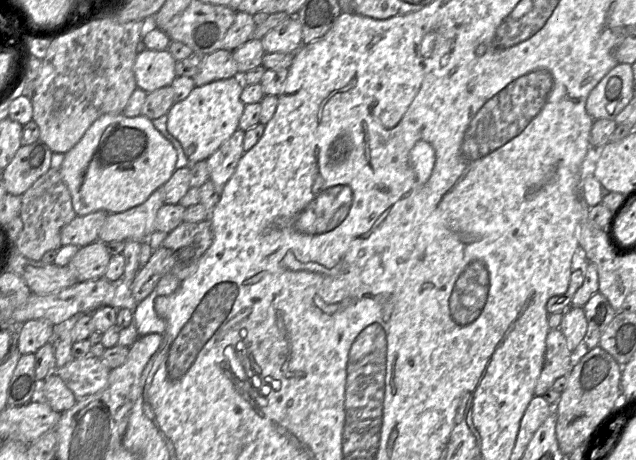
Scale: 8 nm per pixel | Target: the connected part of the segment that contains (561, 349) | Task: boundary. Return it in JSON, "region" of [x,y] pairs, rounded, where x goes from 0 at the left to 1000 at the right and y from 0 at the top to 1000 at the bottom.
{"region":[[[865,715],[858,735],[855,793],[840,846],[841,861],[854,861],[869,833],[884,817],[893,817],[898,800],[928,759],[918,746],[901,765],[881,715]]]}

